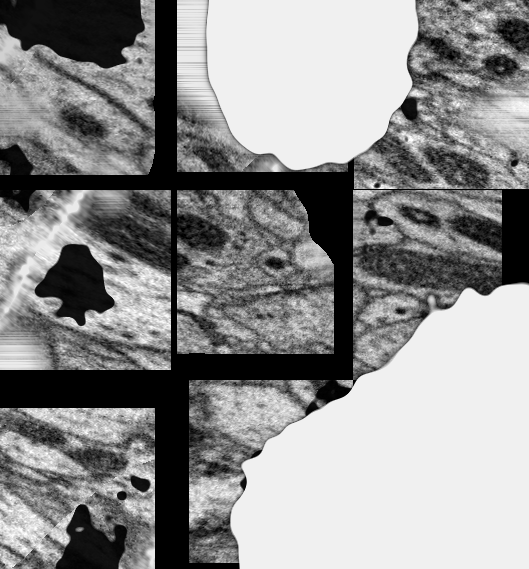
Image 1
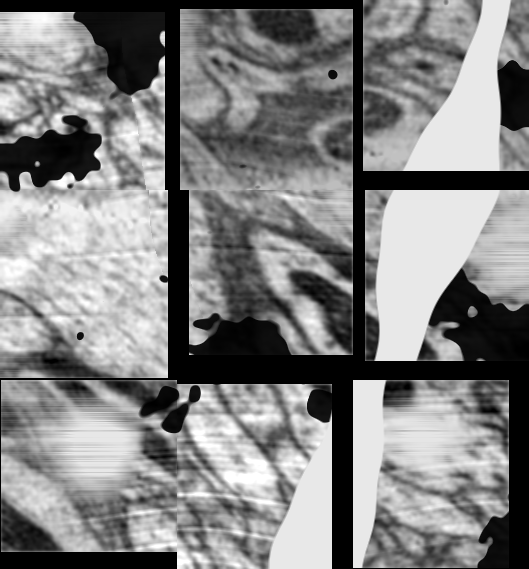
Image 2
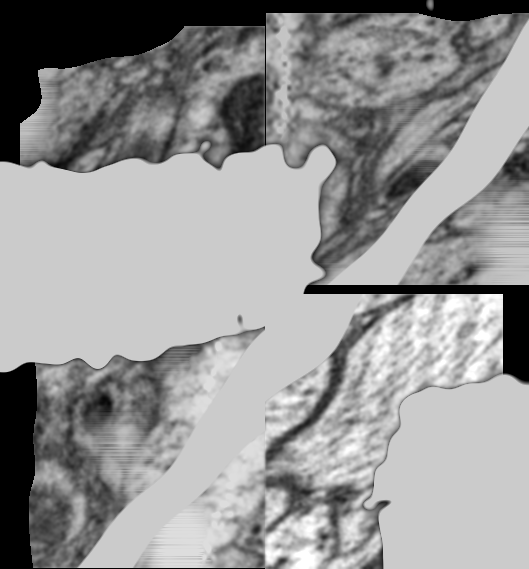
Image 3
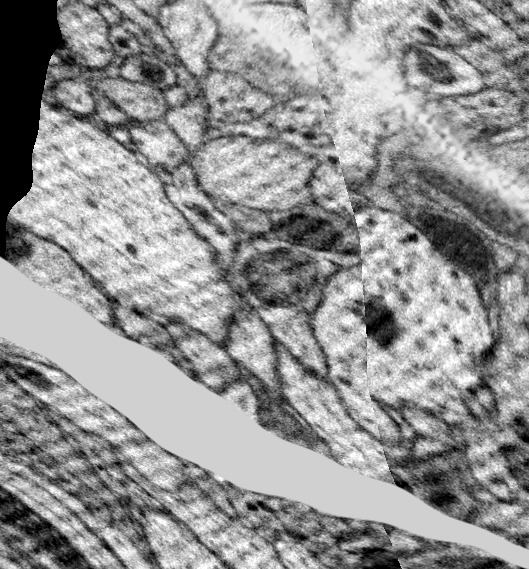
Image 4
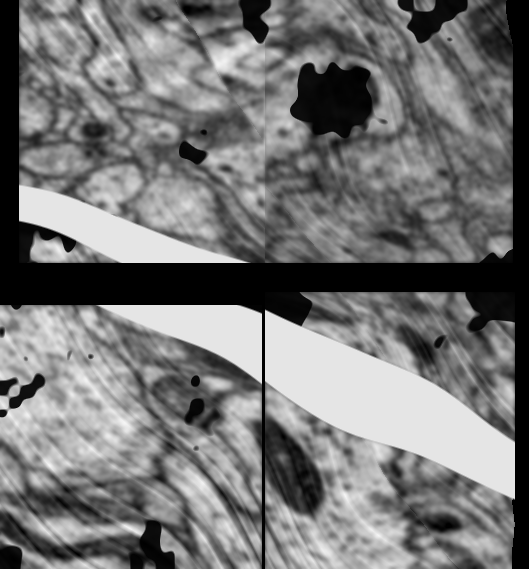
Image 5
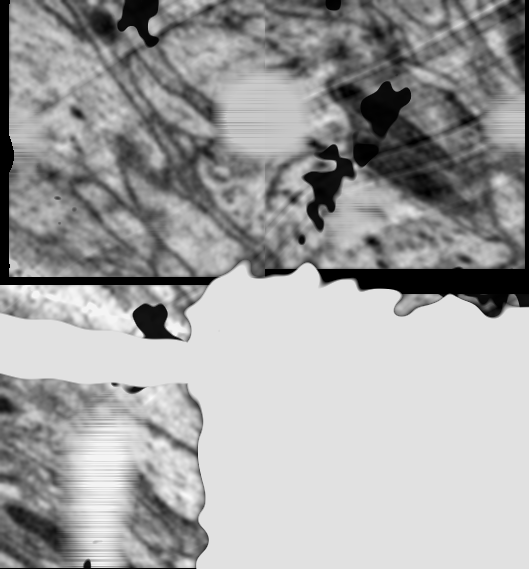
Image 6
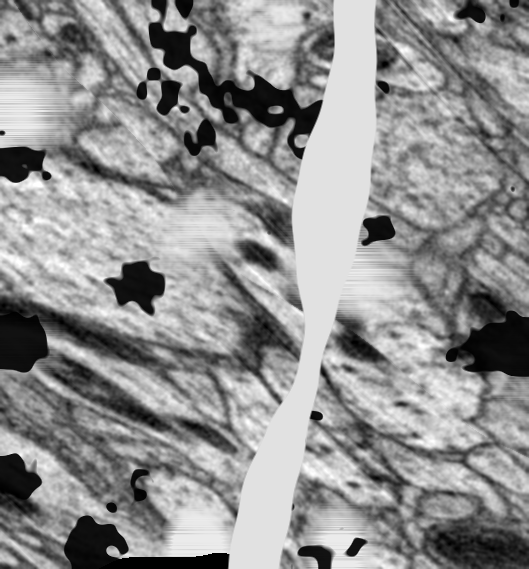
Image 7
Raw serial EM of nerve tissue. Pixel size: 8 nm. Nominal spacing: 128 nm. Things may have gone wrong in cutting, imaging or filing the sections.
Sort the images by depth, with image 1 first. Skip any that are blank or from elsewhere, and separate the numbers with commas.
1, 6, 4, 5, 2, 7, 3

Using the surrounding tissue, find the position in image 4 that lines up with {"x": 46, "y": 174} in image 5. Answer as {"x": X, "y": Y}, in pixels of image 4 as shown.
{"x": 102, "y": 108}

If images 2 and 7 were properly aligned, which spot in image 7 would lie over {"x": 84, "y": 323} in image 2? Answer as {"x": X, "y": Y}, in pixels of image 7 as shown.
{"x": 30, "y": 261}

